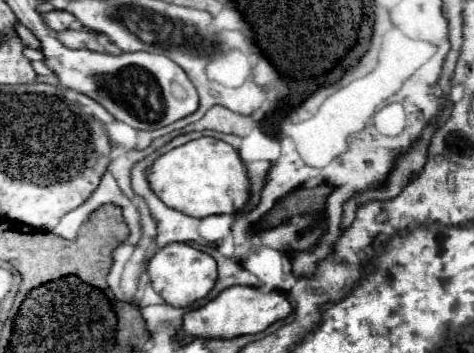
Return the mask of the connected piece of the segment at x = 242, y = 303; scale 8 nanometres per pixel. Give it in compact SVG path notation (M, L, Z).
M228 287L216 299L208 301L200 309L188 311L184 315L184 323L180 329L180 337L238 337L248 333L260 333L268 329L272 323L286 319L292 313L292 305L288 297L278 289L262 289L262 287Z

